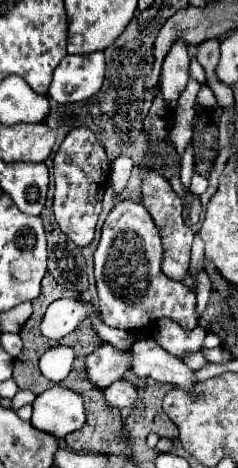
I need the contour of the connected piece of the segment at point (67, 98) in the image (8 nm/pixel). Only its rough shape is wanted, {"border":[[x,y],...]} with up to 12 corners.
{"border":[[103,51],[65,55],[47,95],[85,101],[101,89]]}

